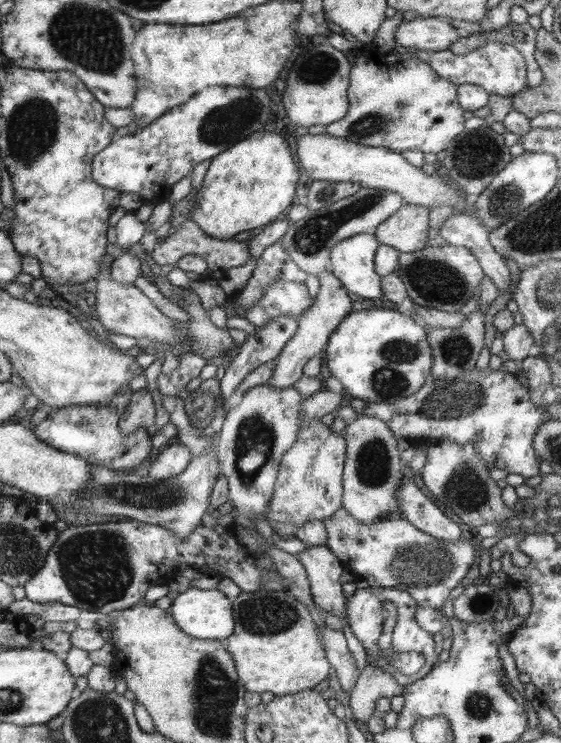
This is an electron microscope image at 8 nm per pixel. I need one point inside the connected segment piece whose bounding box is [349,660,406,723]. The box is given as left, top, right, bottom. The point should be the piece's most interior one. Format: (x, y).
(373, 683)

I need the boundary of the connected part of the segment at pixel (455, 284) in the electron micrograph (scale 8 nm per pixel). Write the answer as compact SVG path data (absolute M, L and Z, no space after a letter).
M430 246L422 251L401 253L395 273L406 287L408 300L429 309L458 313L470 298L476 298L474 294L485 278L476 258L470 249L462 246Z

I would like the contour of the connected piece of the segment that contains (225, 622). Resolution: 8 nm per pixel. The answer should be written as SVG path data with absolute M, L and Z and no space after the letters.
M196 587L188 588L172 602L168 610L172 614L173 620L177 622L178 628L187 636L199 640L225 642L234 633L233 604L230 604L230 600L217 588L208 590Z

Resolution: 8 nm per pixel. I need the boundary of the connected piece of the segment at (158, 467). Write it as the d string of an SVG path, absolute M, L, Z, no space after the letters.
M171 441L167 443L167 448L152 462L149 475L154 479L174 477L184 472L191 459L192 453L184 443Z

